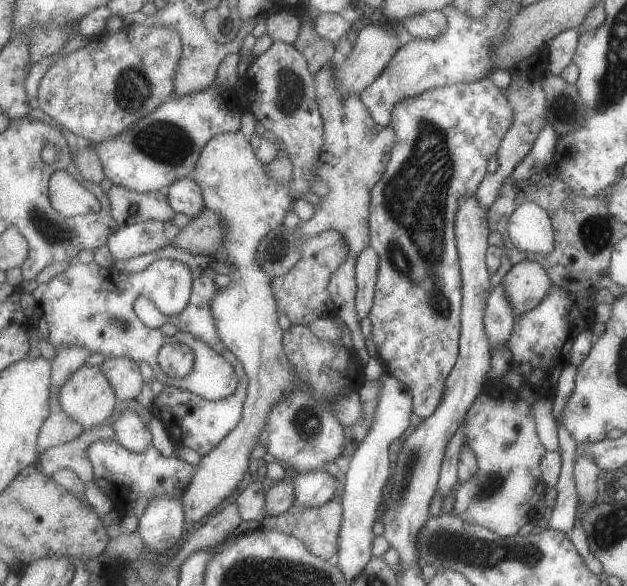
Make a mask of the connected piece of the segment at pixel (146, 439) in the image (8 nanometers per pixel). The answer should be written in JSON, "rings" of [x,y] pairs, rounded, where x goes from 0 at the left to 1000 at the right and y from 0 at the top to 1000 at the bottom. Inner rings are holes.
{"rings":[[[198,700],[180,722],[188,754],[211,771],[226,775],[242,761],[242,737],[217,700]]]}

